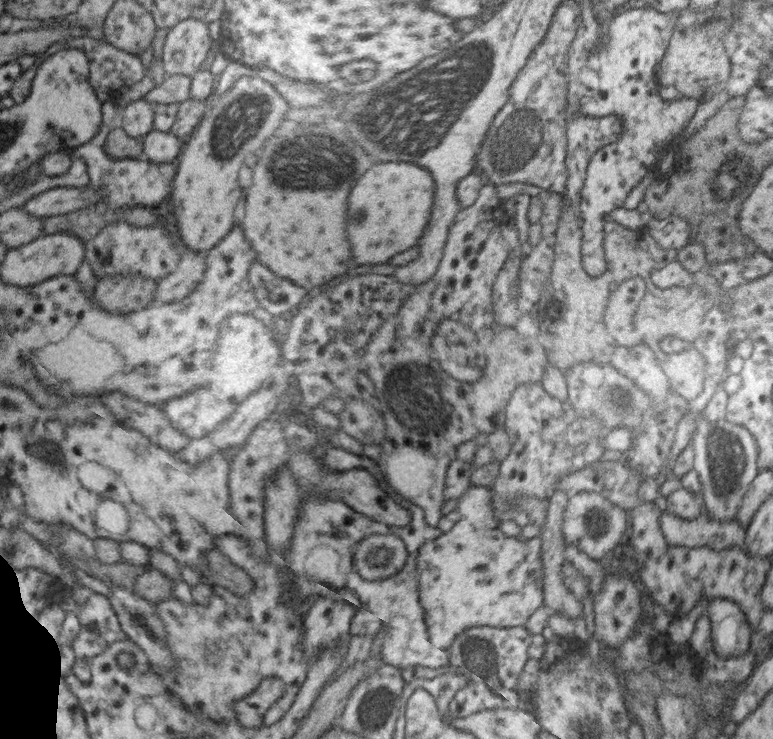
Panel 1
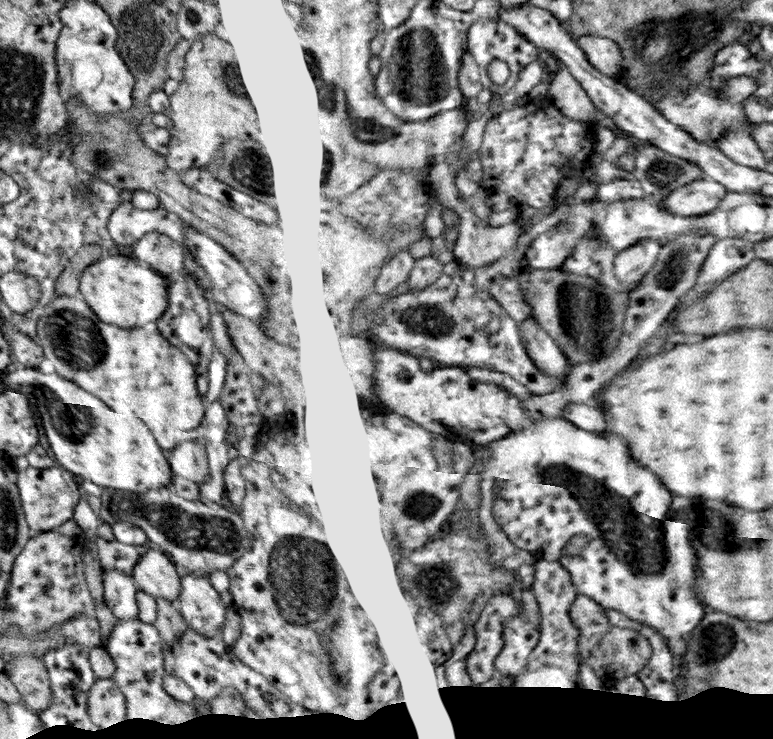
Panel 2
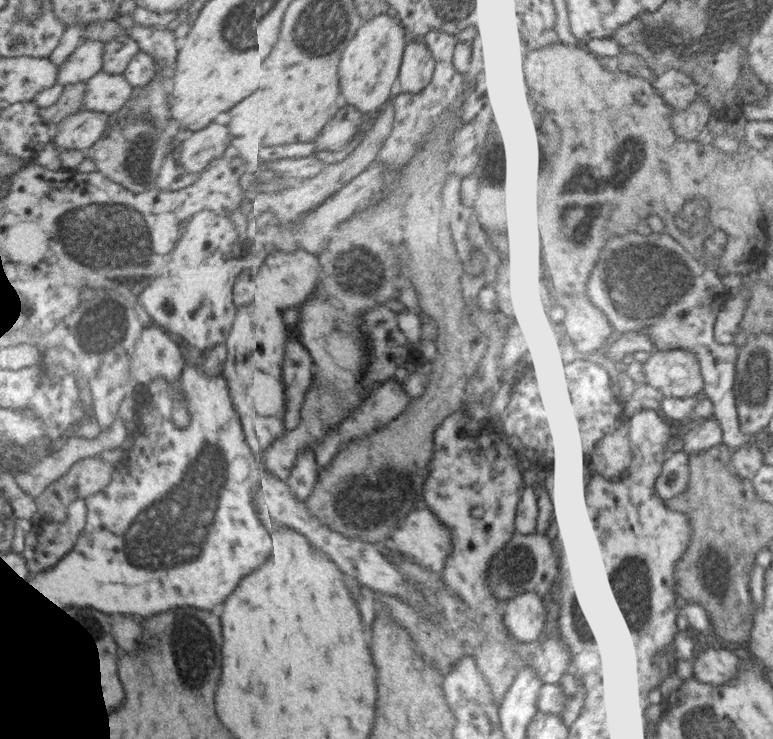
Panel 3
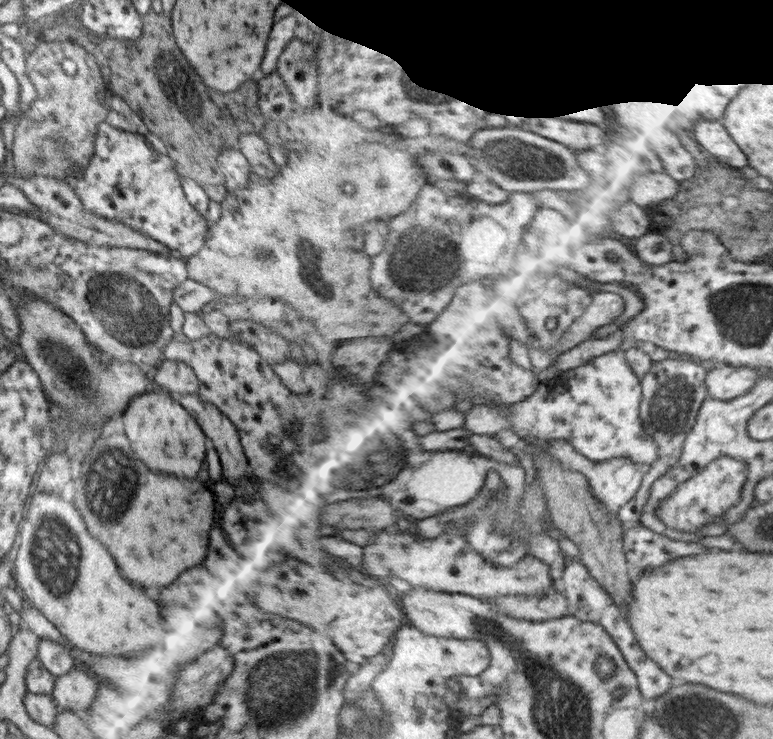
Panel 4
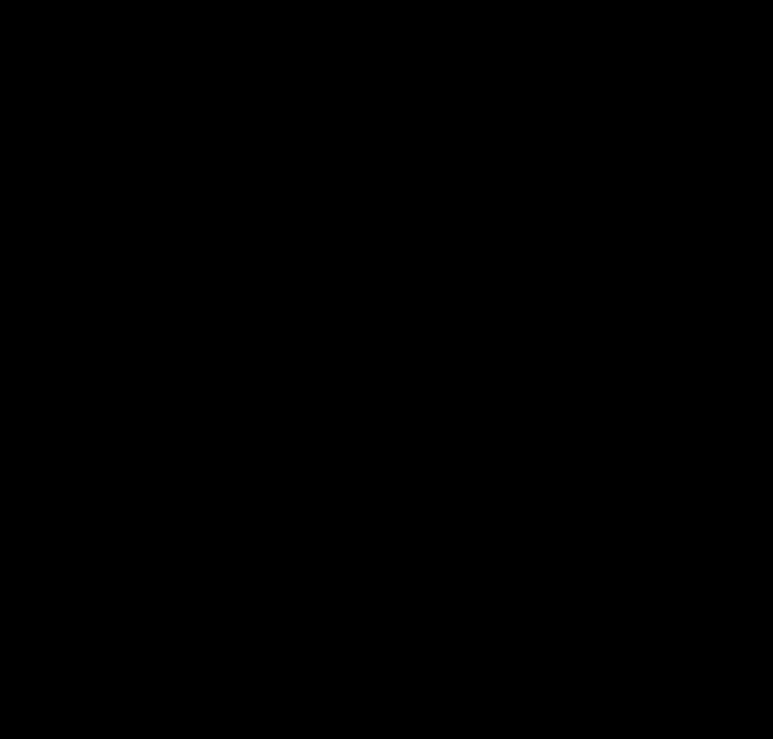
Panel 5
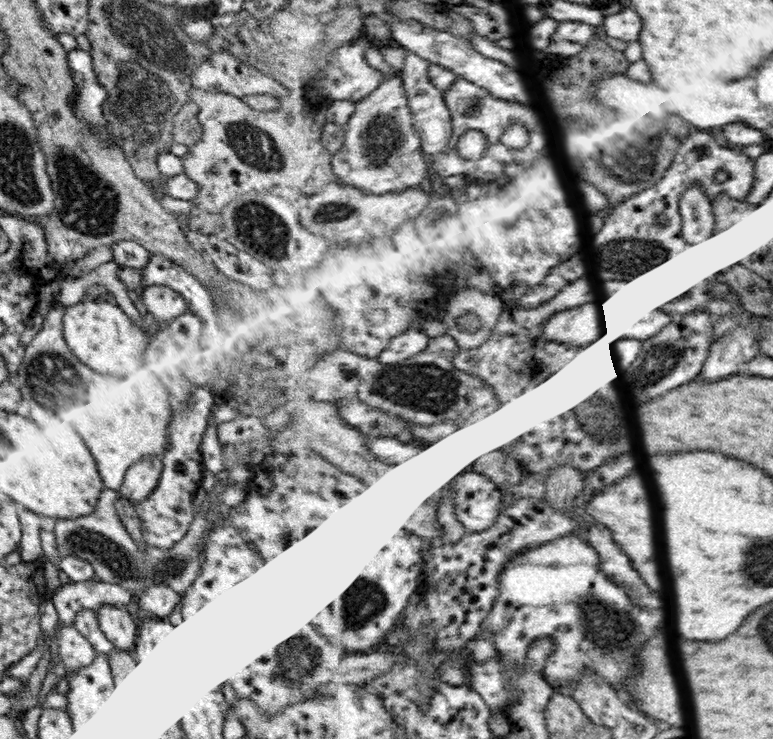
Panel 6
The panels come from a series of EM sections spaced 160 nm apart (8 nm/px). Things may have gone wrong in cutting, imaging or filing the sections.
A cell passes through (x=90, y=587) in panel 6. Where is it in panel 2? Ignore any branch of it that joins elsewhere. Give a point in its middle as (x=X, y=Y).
(x=112, y=555)

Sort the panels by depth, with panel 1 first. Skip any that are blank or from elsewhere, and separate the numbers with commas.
1, 4, 3, 2, 6

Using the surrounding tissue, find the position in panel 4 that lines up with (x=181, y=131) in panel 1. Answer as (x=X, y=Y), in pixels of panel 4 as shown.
(x=55, y=647)

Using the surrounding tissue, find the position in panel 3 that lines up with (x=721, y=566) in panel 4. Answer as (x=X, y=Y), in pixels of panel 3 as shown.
(x=344, y=649)

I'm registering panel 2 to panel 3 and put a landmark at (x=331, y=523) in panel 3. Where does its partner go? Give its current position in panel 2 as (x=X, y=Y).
(x=618, y=364)

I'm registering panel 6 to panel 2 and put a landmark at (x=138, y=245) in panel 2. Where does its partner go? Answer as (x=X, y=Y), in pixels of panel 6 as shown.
(x=133, y=297)

